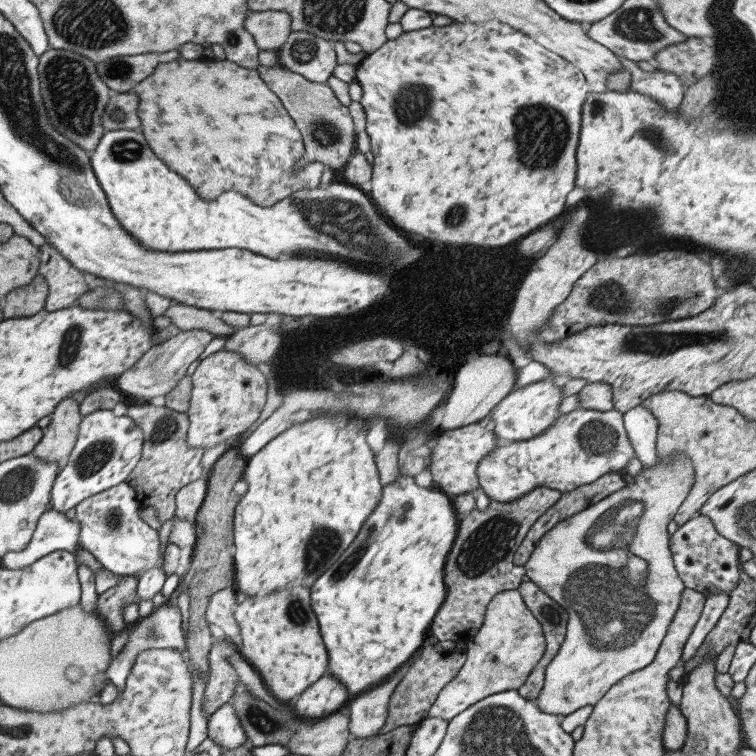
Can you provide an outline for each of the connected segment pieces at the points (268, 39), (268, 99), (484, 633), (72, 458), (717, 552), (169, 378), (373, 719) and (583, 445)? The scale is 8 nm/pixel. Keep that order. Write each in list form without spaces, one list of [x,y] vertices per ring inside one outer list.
[[[251,11],[244,21],[260,50],[279,50],[293,31],[291,25],[286,11]]]
[[[181,57],[172,62],[159,64],[150,76],[133,88],[132,92],[140,97],[140,131],[149,147],[158,154],[157,157],[163,160],[166,166],[170,166],[170,170],[184,176],[194,186],[198,196],[208,201],[216,200],[222,192],[233,190],[241,192],[258,206],[274,206],[279,200],[288,198],[294,192],[321,186],[320,177],[324,172],[324,164],[314,161],[305,166],[296,166],[305,152],[301,132],[290,118],[282,101],[261,79],[257,69],[240,67],[228,59],[185,60]]]
[[[518,589],[499,592],[487,606],[483,625],[470,641],[465,642],[464,653],[467,656],[459,673],[448,683],[437,696],[428,717],[450,721],[460,712],[477,704],[487,696],[507,690],[518,690],[526,682],[530,672],[539,663],[546,648],[542,625],[536,620],[531,610],[525,605]]]
[[[102,409],[81,417],[77,441],[51,490],[54,510],[66,513],[85,498],[126,481],[141,459],[142,451],[143,430],[128,415],[115,416],[113,411]]]
[[[697,514],[686,524],[679,526],[670,537],[670,550],[677,573],[685,588],[709,594],[724,591],[729,594],[736,588],[741,577],[739,547],[724,538],[716,529],[713,520],[706,515]]]
[[[192,329],[180,331],[176,336],[171,337],[163,343],[150,347],[138,360],[137,364],[122,376],[117,378],[116,388],[132,398],[142,398],[150,401],[156,396],[166,396],[187,373],[188,367],[204,352],[204,348],[215,336],[204,329]]]
[[[420,650],[411,656],[390,680],[383,681],[364,694],[350,698],[347,706],[350,709],[348,730],[352,737],[370,739],[376,737],[380,728],[384,727],[389,716],[390,697],[397,684],[404,678],[407,670],[418,658]]]
[[[578,408],[560,414],[556,422],[533,439],[496,447],[477,466],[478,484],[499,503],[512,504],[527,492],[548,487],[570,492],[593,483],[602,475],[626,470],[634,451],[623,423],[623,413],[616,409],[595,411]]]

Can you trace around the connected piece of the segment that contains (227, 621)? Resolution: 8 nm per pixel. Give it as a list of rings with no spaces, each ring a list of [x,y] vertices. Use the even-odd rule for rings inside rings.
[[[231,586],[216,591],[209,599],[209,605],[205,617],[210,624],[216,624],[223,631],[225,636],[238,636],[241,634],[239,624],[235,619],[235,610],[237,607],[236,596],[238,591]]]

